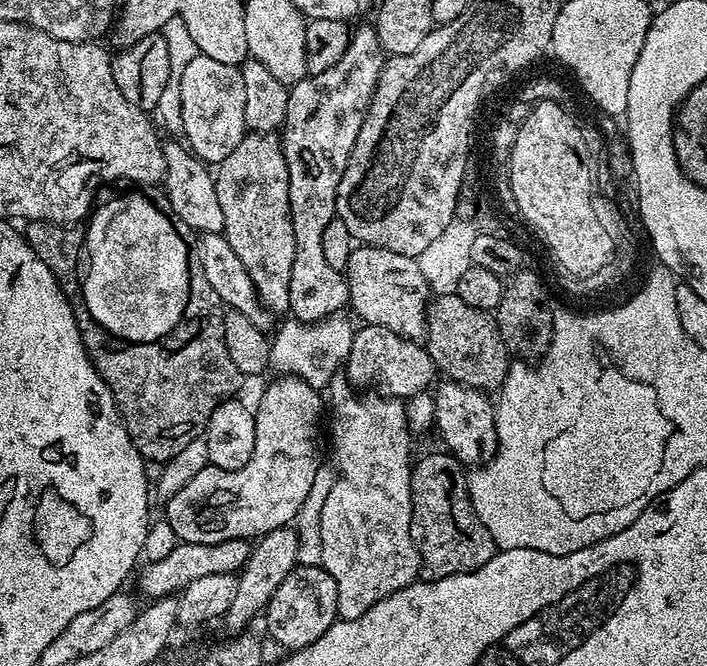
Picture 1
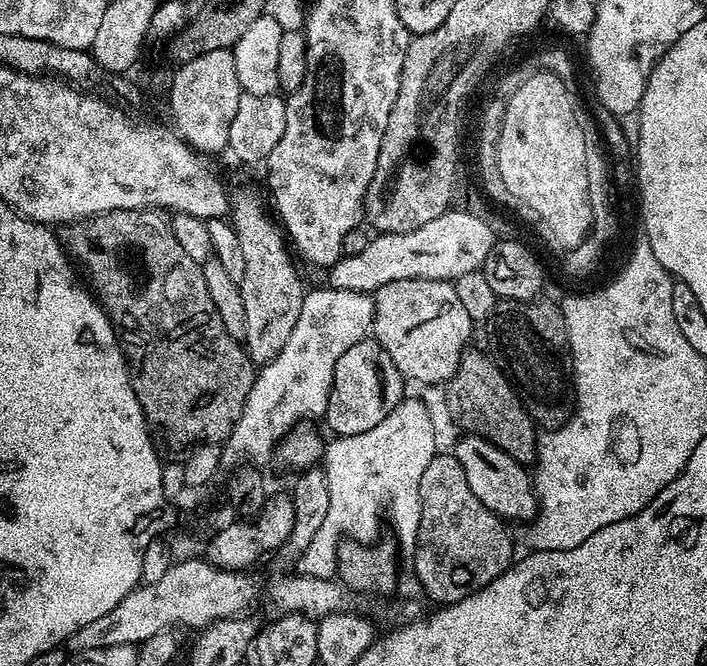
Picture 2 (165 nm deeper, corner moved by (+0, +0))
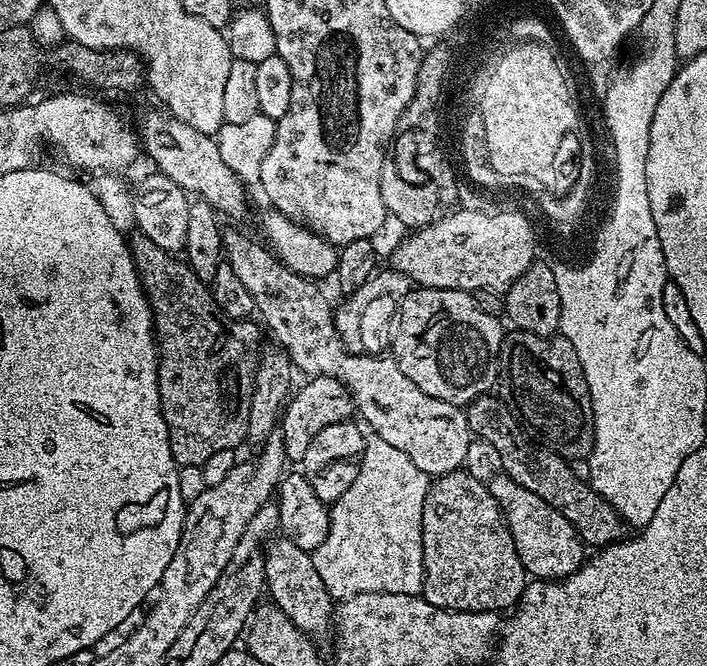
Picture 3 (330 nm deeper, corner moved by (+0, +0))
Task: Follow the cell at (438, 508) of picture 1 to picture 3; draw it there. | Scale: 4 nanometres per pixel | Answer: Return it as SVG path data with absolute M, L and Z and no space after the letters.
M468 470L448 472L446 475L437 476L431 481L426 494L425 506L422 509L422 558L424 559L424 589L422 595L426 602L430 602L430 606L438 606L451 612L494 612L500 614L503 613L503 608L509 607L508 609L511 609L519 604L520 596L524 593L526 573L522 562L518 558L514 538L506 526L504 516L500 513L498 502L494 502L487 483L483 479L480 481L478 477L471 476Z

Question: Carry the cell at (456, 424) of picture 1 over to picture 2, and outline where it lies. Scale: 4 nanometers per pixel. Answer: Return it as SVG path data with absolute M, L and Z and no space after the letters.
M464 434L461 437L454 448L454 454L462 466L462 471L466 473L466 482L474 498L478 498L478 502L482 502L486 510L490 510L495 516L505 521L531 521L537 515L538 505L534 480L529 469L519 464L514 458L510 458L506 450L494 446L494 442L486 438L471 434Z

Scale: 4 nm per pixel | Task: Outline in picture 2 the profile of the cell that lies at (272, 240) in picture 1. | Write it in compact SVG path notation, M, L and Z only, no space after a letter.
M240 192L237 196L235 193L231 197L230 223L238 234L238 242L242 246L242 259L246 262L246 274L242 274L238 282L246 308L242 343L248 357L256 366L263 366L277 358L279 351L286 345L291 330L298 321L306 293L306 285L304 286L296 273L297 261L286 243L285 233L274 220L272 222L267 217L267 214L259 198L252 192Z

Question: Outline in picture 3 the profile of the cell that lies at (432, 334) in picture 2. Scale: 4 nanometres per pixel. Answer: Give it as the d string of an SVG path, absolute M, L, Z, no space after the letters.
M413 287L398 300L398 319L391 337L390 356L396 364L430 398L442 398L442 402L467 406L478 397L491 393L496 376L501 375L500 347L504 345L506 328L497 317L486 314L471 292L457 288Z

